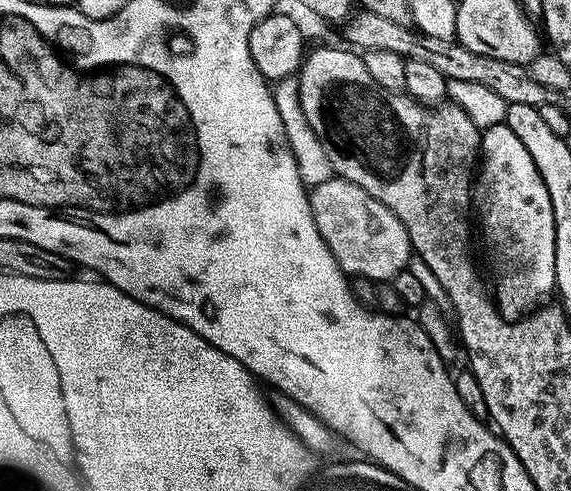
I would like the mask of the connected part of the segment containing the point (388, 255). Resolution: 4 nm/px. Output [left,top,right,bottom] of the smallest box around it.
[309,178,411,282]

